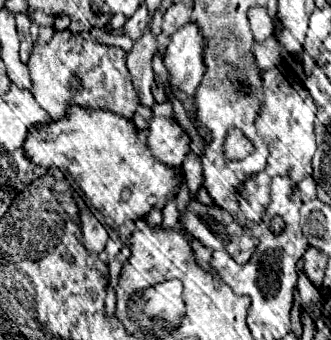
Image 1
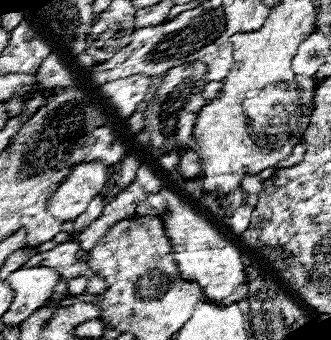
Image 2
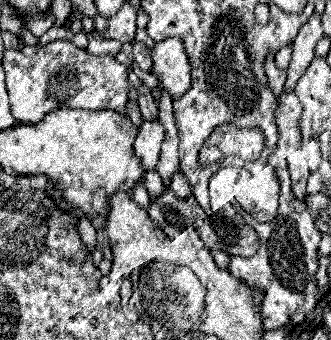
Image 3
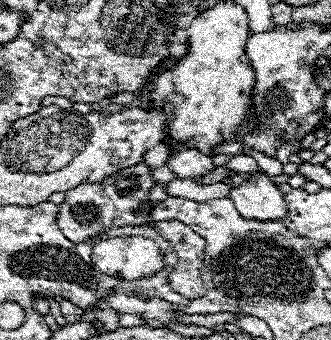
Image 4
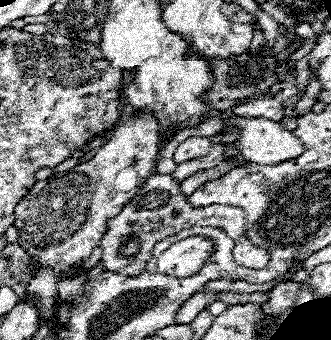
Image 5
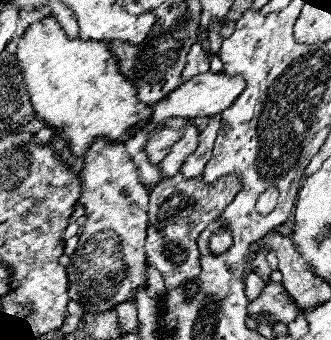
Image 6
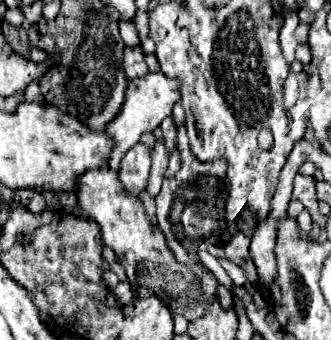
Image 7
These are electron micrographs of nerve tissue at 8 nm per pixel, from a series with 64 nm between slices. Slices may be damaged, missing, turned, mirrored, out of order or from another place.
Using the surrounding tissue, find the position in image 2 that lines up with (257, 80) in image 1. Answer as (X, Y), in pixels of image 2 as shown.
(53, 112)

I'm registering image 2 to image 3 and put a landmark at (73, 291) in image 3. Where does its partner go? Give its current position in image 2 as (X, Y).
(285, 201)

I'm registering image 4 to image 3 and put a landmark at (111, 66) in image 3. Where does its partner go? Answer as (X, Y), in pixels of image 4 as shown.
(275, 151)

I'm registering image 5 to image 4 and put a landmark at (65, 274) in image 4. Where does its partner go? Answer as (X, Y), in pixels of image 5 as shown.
(144, 307)

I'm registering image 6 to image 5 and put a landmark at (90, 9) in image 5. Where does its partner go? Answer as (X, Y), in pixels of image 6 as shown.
(10, 84)

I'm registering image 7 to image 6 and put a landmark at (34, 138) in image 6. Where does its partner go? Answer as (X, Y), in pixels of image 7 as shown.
(29, 204)

